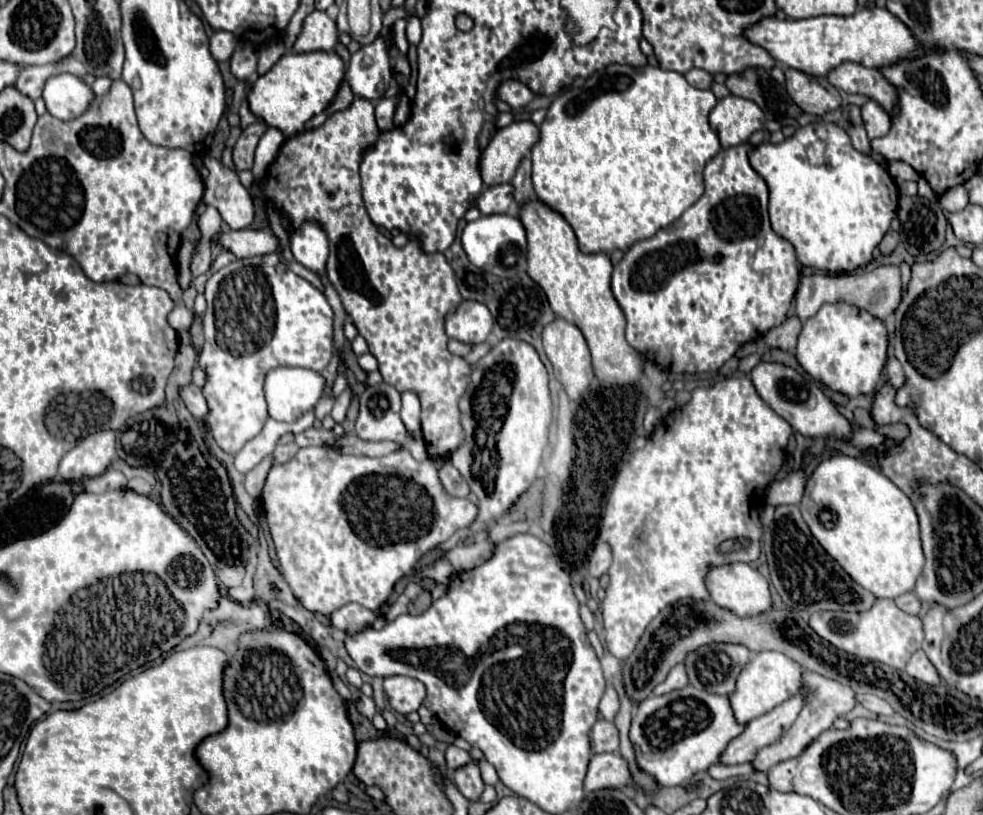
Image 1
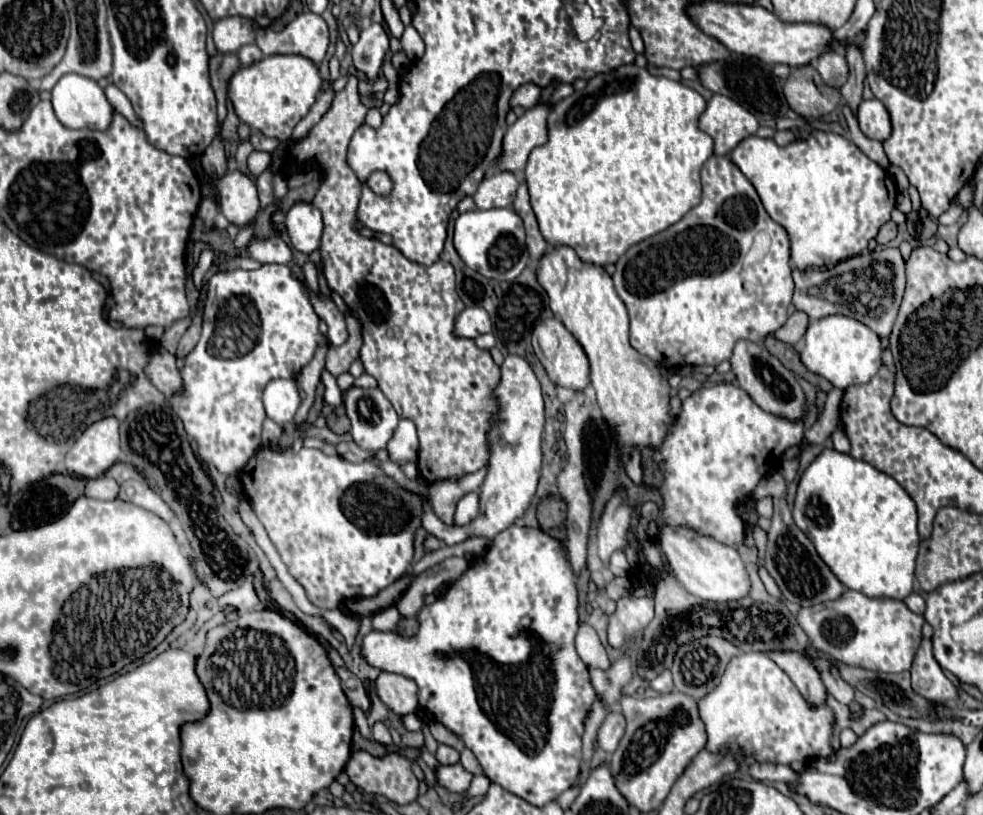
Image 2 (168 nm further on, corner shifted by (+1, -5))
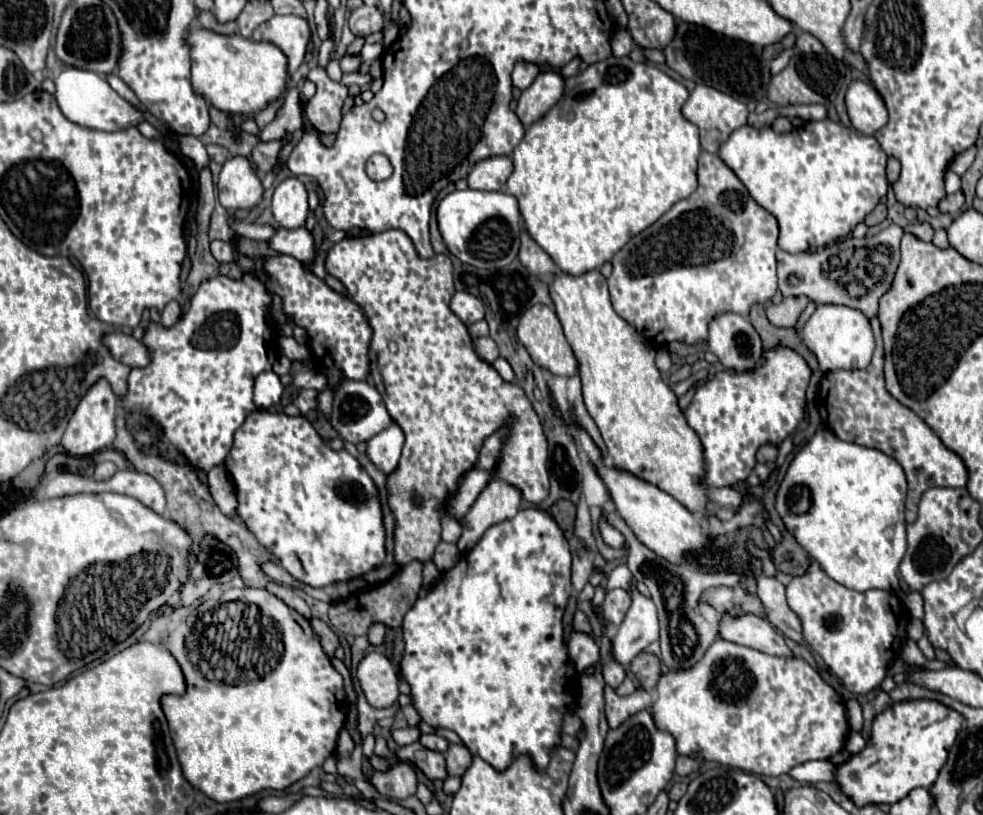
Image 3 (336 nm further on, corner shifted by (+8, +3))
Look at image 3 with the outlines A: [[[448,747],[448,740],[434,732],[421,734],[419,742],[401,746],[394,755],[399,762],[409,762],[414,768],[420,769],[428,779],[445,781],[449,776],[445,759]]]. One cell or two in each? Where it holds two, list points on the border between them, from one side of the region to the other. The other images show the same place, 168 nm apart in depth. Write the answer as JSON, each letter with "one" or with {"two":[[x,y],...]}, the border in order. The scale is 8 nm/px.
{"A":{"two":[[419,741],[426,748],[444,754]]}}

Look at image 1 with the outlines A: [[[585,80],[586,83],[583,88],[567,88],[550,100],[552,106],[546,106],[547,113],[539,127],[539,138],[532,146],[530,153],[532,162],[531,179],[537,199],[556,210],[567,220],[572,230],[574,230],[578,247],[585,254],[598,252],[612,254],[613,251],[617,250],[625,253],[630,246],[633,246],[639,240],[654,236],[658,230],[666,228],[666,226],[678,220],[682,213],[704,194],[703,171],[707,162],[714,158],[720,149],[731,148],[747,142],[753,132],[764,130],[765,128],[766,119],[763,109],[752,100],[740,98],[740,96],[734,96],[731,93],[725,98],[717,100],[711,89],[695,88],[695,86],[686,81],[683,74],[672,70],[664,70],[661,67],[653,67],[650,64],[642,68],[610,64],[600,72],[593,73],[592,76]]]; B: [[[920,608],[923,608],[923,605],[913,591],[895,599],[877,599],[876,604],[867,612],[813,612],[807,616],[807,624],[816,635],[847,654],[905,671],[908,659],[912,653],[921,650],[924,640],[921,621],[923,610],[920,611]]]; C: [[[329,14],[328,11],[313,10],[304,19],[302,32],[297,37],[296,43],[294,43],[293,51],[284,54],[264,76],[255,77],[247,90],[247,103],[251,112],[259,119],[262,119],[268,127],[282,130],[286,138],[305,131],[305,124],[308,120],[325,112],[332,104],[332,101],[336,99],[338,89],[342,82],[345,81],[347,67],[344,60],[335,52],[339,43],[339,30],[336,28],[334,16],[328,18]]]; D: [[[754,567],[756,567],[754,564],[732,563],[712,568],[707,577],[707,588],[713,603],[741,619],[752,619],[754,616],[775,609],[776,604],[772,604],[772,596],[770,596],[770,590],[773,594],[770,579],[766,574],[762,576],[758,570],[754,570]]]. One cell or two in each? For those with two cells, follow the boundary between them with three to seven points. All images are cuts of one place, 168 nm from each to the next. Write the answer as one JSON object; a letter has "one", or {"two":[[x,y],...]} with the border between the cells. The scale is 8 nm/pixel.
{"A":{"two":[[718,100],[709,112],[708,121],[709,125],[716,132],[721,148]]},"B":{"two":[[893,599],[892,601],[901,610],[908,614],[920,616]]},"C":{"two":[[334,50],[313,51],[292,52]]},"D":"one"}

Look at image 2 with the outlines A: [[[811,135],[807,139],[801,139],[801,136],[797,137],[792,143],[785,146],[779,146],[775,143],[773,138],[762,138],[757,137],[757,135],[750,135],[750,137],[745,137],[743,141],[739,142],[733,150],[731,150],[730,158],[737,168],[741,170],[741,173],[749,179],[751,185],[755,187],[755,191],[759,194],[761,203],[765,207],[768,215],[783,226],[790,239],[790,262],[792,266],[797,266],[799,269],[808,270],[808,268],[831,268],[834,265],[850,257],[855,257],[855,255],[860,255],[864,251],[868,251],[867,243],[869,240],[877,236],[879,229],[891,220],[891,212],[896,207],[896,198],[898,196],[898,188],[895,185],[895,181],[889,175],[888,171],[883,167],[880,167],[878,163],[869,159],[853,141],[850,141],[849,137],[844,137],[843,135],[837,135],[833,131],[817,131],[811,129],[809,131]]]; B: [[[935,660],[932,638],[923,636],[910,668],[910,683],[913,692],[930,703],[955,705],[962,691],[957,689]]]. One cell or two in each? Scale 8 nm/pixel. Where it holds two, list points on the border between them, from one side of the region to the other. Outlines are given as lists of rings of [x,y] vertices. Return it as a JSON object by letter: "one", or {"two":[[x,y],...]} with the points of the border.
{"A":"one","B":"one"}

